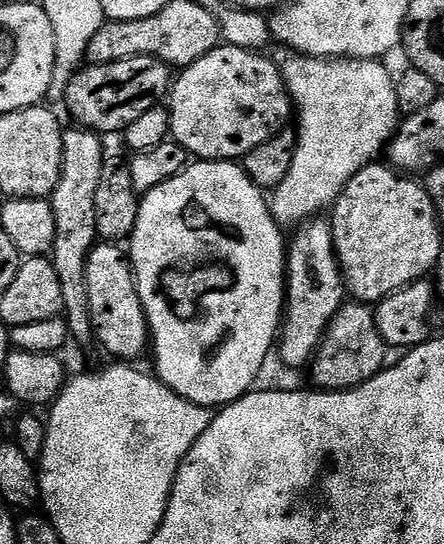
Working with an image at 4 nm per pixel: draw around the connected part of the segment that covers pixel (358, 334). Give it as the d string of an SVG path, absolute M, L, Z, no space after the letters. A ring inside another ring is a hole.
M346 302L337 311L337 316L329 322L329 328L317 346L313 357L314 388L322 391L349 391L366 383L378 375L386 366L387 348L379 329L375 325L374 308L368 303Z

